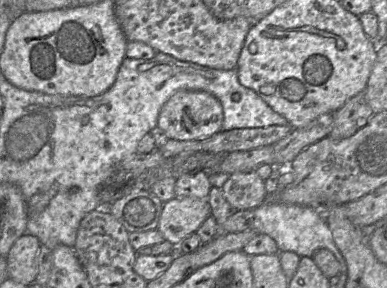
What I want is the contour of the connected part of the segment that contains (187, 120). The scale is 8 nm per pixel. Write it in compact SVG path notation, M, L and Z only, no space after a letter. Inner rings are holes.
M181 90L174 93L162 107L157 126L172 140L205 139L221 132L223 107L213 95L204 91Z

